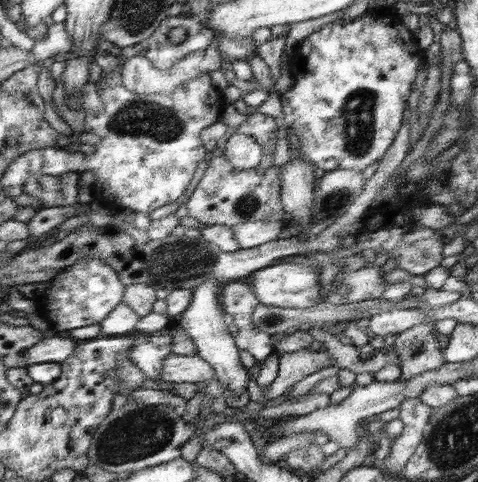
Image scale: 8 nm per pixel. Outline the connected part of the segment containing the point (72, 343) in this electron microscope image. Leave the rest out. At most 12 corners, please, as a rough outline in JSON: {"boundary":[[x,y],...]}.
{"boundary":[[55,333],[25,350],[27,364],[64,362],[78,340]]}

